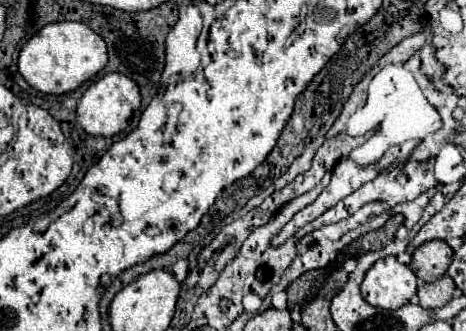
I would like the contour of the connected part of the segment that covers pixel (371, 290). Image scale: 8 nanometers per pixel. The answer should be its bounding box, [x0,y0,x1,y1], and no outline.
[362,257,416,309]

